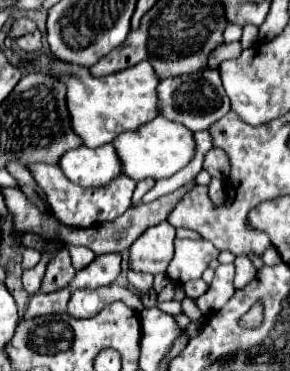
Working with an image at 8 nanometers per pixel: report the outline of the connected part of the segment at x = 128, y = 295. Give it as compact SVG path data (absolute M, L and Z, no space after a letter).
M101 286L97 290L73 290L71 300L69 300L69 314L73 318L93 318L95 314L99 314L107 304L111 302L123 302L129 308L141 312L143 310L143 302L139 298L137 292L125 288L125 286Z

